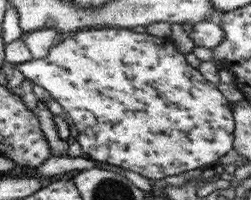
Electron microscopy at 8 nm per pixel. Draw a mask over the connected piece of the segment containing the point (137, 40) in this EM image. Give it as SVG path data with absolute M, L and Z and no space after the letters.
M91 28L77 31L58 41L50 48L49 54L45 58L31 59L30 61L16 65L16 68L33 84L39 85L49 91L51 98L61 104L68 121L77 128L78 136L76 142L81 145L87 157L115 166L120 166L131 172L138 172L141 176L153 182L163 182L167 176L177 176L195 168L206 168L218 163L218 160L234 148L235 120L233 120L231 103L219 91L215 84L205 80L198 69L190 66L185 59L185 55L175 48L174 44L165 44L164 37L153 36L147 31L137 33L131 29L123 28Z

